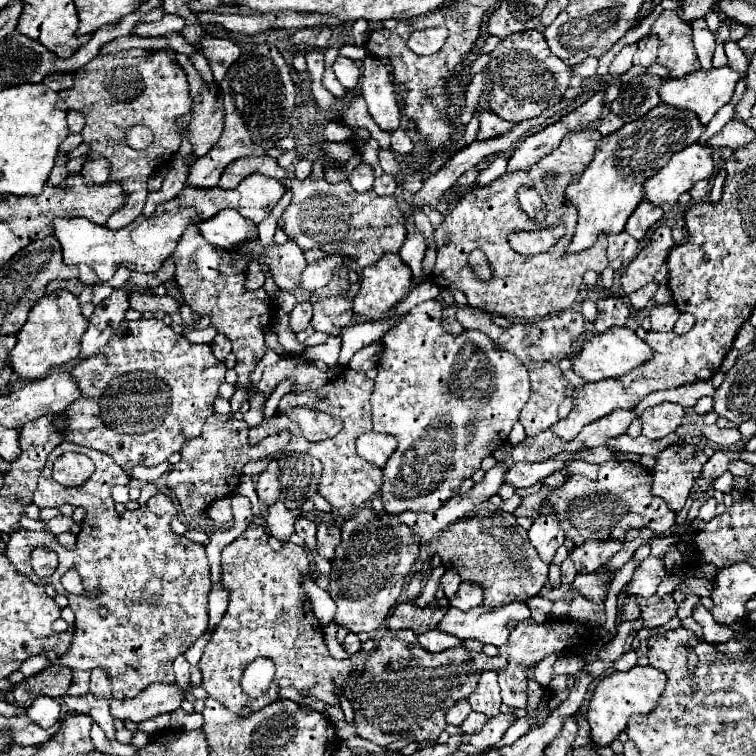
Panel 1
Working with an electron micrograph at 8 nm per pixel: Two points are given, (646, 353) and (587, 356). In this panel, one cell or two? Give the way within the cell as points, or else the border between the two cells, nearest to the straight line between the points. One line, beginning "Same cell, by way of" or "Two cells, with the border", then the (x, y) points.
Same cell, by way of (617, 350)

